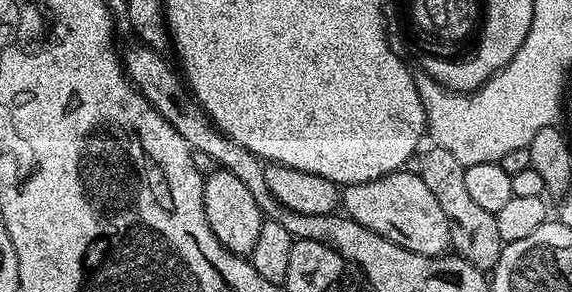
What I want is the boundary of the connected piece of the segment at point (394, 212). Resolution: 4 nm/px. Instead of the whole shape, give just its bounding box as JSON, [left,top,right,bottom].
[339,171,450,257]

